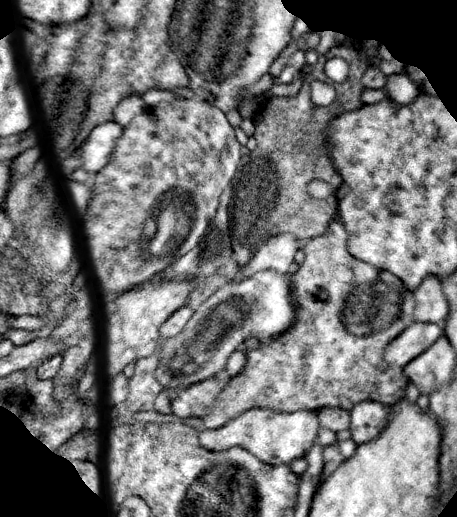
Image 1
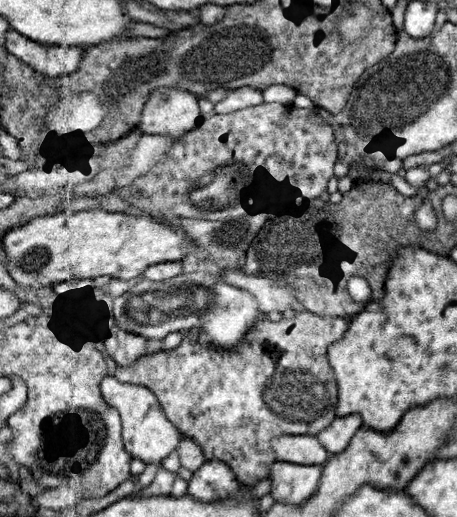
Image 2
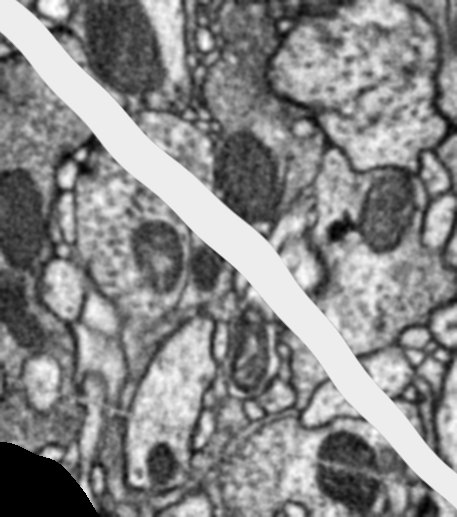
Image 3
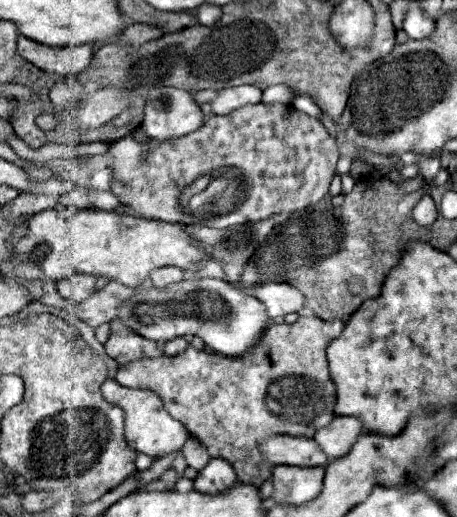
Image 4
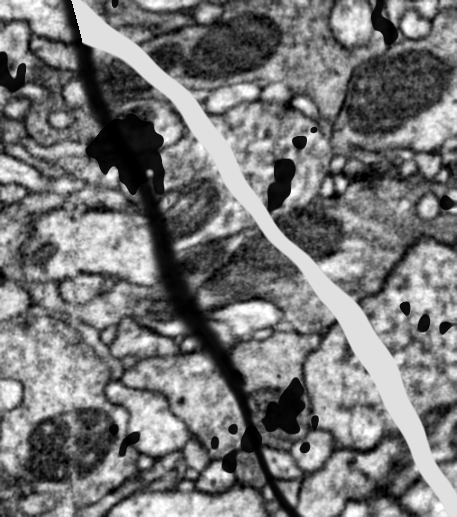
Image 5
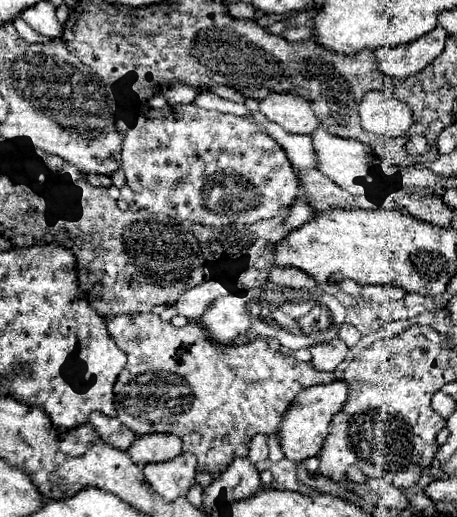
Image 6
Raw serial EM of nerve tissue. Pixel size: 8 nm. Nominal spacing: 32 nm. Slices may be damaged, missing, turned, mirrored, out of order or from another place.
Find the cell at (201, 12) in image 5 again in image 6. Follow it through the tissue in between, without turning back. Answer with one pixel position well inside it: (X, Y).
(243, 11)

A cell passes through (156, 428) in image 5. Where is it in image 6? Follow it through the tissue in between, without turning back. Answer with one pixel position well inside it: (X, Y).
(301, 432)

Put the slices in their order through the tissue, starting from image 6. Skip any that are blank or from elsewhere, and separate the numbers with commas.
6, 3, 2, 1, 4, 5

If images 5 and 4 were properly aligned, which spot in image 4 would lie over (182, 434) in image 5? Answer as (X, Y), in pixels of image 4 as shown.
(180, 433)

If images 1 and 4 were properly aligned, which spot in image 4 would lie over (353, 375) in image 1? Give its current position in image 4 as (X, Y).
(237, 434)

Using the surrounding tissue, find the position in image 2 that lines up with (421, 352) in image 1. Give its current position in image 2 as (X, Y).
(298, 463)

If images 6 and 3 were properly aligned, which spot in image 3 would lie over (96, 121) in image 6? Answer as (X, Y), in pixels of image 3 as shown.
(142, 81)

